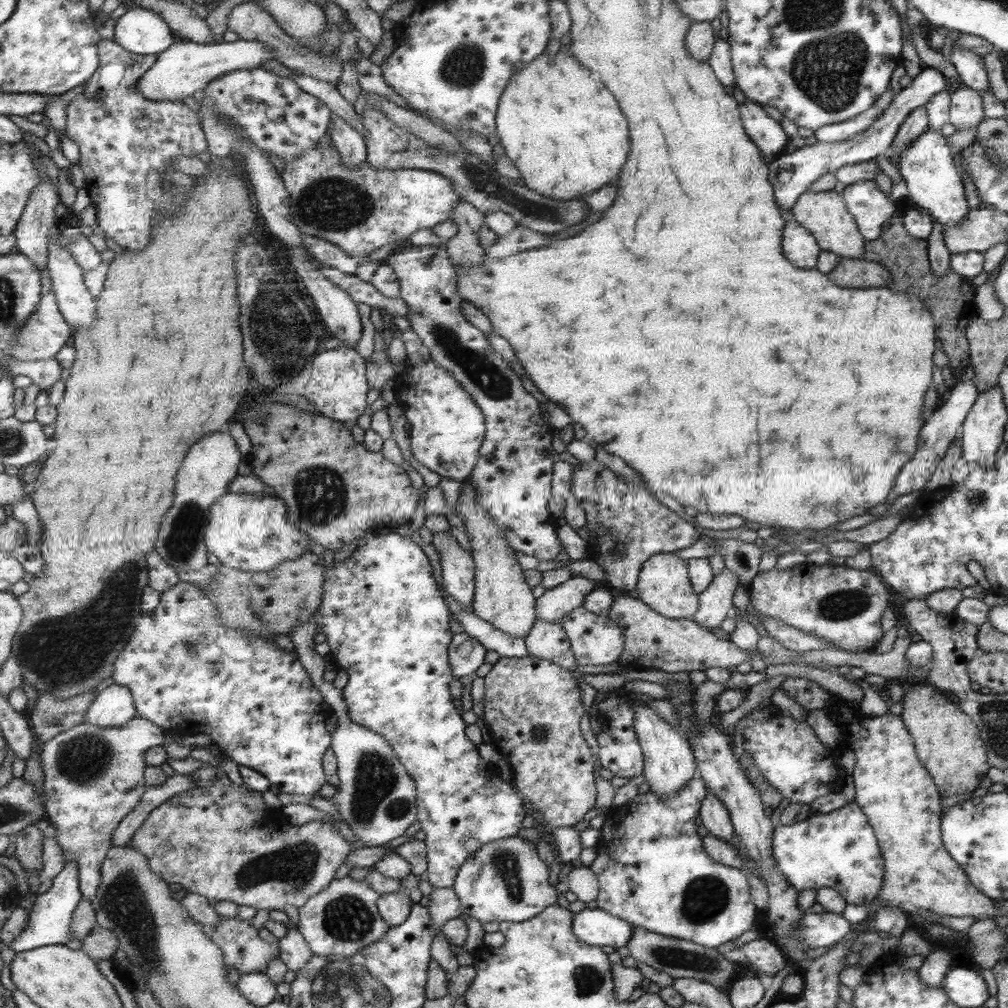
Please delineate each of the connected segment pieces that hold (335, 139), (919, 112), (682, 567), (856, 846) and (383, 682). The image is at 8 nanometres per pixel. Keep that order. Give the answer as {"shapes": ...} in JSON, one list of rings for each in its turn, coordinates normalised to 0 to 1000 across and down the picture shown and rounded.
{"shapes":[[[[329,114],[325,135],[336,150],[342,165],[352,167],[364,161],[364,143],[362,137],[335,114]]],[[[917,103],[902,112],[899,119],[893,124],[891,133],[886,141],[883,160],[889,164],[889,161],[893,160],[896,149],[921,127],[922,113]]],[[[655,549],[644,554],[632,577],[633,594],[653,609],[666,614],[687,614],[694,603],[694,591],[688,585],[683,557],[671,549]]],[[[841,797],[822,808],[803,810],[786,819],[772,819],[767,831],[771,863],[793,885],[813,881],[830,883],[840,897],[865,896],[878,875],[878,850],[870,828],[853,798]]],[[[390,525],[376,528],[369,537],[364,538],[360,542],[356,542],[345,554],[341,556],[325,553],[325,560],[322,562],[321,588],[318,591],[318,601],[314,605],[312,612],[312,618],[315,625],[323,630],[323,637],[327,641],[325,650],[332,655],[333,665],[339,665],[345,671],[345,679],[339,685],[341,695],[344,699],[346,712],[357,720],[374,725],[379,732],[390,742],[391,748],[398,754],[402,763],[413,774],[414,777],[414,809],[418,822],[423,826],[420,833],[425,840],[426,861],[421,867],[425,870],[425,875],[430,881],[446,881],[452,874],[453,866],[456,865],[457,859],[461,857],[469,846],[477,842],[477,839],[492,835],[498,831],[514,828],[514,823],[518,820],[520,813],[520,800],[518,794],[514,792],[514,787],[508,778],[502,778],[495,770],[488,770],[486,774],[486,762],[492,762],[490,758],[482,758],[474,752],[474,742],[462,732],[460,724],[462,718],[456,712],[456,708],[450,702],[450,694],[446,690],[446,683],[444,677],[448,677],[449,662],[445,657],[445,641],[448,635],[448,627],[446,627],[446,616],[444,611],[444,601],[440,599],[440,593],[437,591],[437,587],[433,585],[433,573],[429,569],[429,562],[423,554],[423,550],[417,546],[415,540],[411,540],[407,536],[407,532],[397,532]]]]}

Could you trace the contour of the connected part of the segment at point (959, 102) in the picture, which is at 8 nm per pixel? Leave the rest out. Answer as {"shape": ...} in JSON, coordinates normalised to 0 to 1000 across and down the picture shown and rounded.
{"shape":[[[955,86],[943,93],[941,121],[948,126],[949,130],[969,126],[976,116],[973,92]]]}

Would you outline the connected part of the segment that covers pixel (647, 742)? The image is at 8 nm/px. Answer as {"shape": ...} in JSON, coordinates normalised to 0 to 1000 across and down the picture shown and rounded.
{"shape":[[[631,698],[630,722],[636,741],[639,744],[640,764],[637,768],[640,776],[645,779],[645,785],[657,791],[664,791],[673,787],[681,780],[688,770],[691,770],[691,753],[687,738],[675,724],[672,724],[663,714],[655,708],[649,708],[649,704],[643,698],[637,700]]]}

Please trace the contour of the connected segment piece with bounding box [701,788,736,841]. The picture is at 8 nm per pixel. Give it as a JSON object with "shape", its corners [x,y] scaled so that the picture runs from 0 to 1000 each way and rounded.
{"shape":[[[703,782],[702,790],[696,795],[695,813],[704,828],[710,831],[724,834],[726,826],[730,825],[719,797],[707,786],[703,786]]]}

